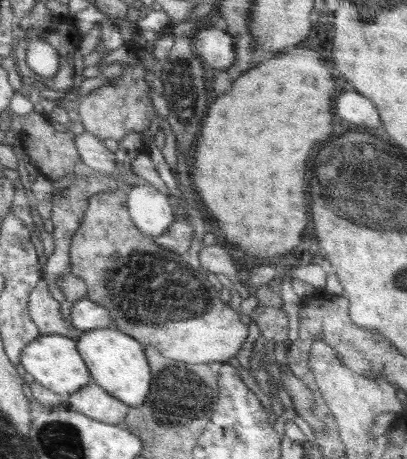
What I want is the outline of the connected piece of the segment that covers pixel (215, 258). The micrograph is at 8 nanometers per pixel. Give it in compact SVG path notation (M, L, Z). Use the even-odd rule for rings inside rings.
M210 245L199 250L198 260L202 268L210 273L223 274L234 283L235 291L241 299L249 297L249 291L244 286L243 271L236 267L235 258L232 258L222 246Z

